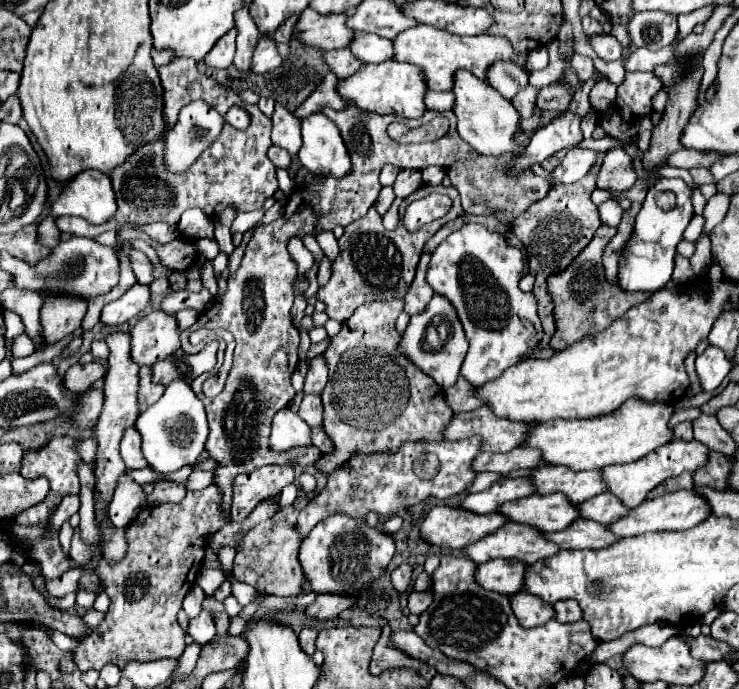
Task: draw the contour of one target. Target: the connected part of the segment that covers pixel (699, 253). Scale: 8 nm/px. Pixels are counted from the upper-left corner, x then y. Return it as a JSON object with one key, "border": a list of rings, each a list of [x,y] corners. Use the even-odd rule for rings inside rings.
{"border":[[[700,236],[696,240],[696,252],[694,256],[690,258],[690,264],[692,268],[704,268],[708,270],[708,264],[710,264],[710,244],[708,244],[708,236]]]}

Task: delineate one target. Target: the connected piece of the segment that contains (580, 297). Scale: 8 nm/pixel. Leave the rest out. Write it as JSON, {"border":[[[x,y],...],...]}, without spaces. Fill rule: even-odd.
{"border":[[[602,224],[594,234],[592,242],[572,260],[572,266],[548,278],[548,294],[552,294],[554,318],[556,318],[556,332],[552,334],[550,340],[550,346],[554,350],[564,350],[574,342],[578,342],[580,338],[584,338],[586,334],[596,334],[608,328],[610,322],[624,316],[624,312],[628,312],[632,306],[646,302],[650,298],[650,294],[628,294],[626,290],[620,290],[616,282],[606,280],[602,254],[604,254],[604,246],[612,240],[614,234],[616,228]]]}

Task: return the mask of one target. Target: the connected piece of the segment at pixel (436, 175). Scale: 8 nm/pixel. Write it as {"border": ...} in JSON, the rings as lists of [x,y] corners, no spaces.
{"border":[[[428,166],[428,168],[422,170],[422,178],[424,178],[424,184],[436,186],[444,178],[444,168],[440,168],[440,166]]]}

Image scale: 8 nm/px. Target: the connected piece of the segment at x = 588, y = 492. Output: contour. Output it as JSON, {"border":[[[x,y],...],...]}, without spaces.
{"border":[[[538,466],[530,474],[530,482],[536,486],[536,494],[564,494],[572,504],[584,502],[606,490],[600,470],[572,472],[564,466]]]}

